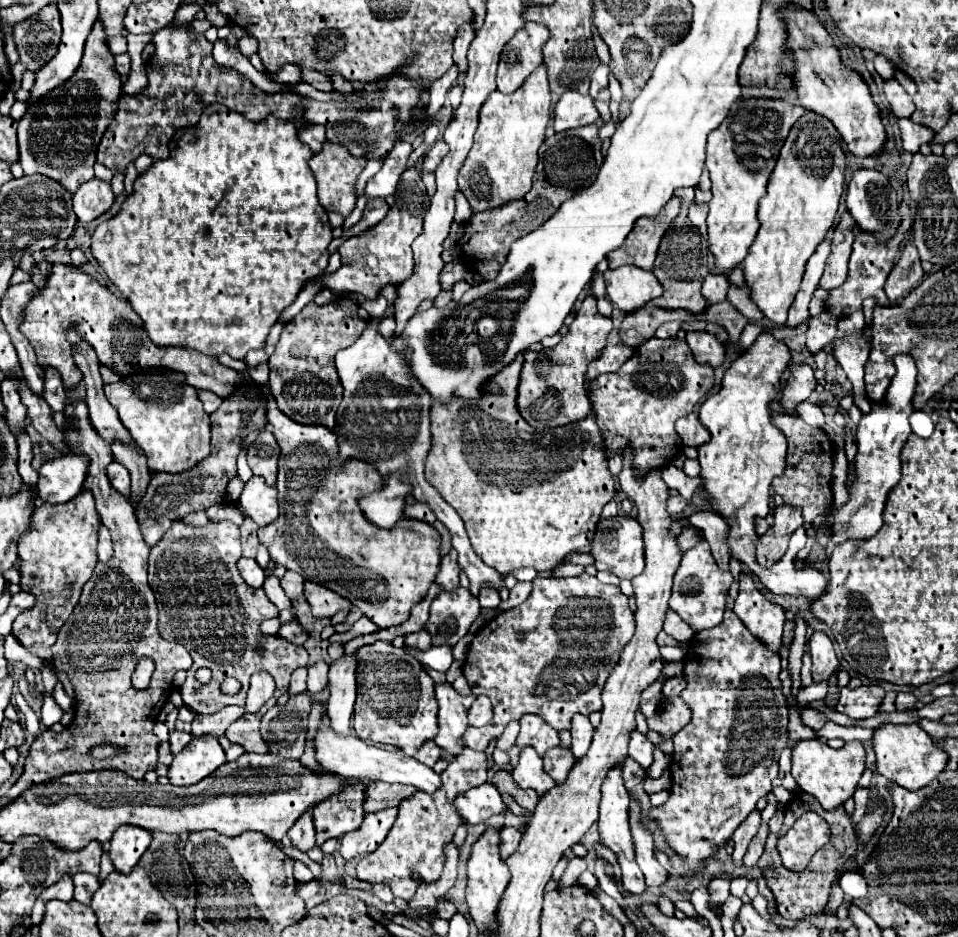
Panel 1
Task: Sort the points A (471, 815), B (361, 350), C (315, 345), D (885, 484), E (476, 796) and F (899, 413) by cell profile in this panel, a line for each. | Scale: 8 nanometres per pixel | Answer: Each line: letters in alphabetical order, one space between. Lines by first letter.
A E
B
C
D F

